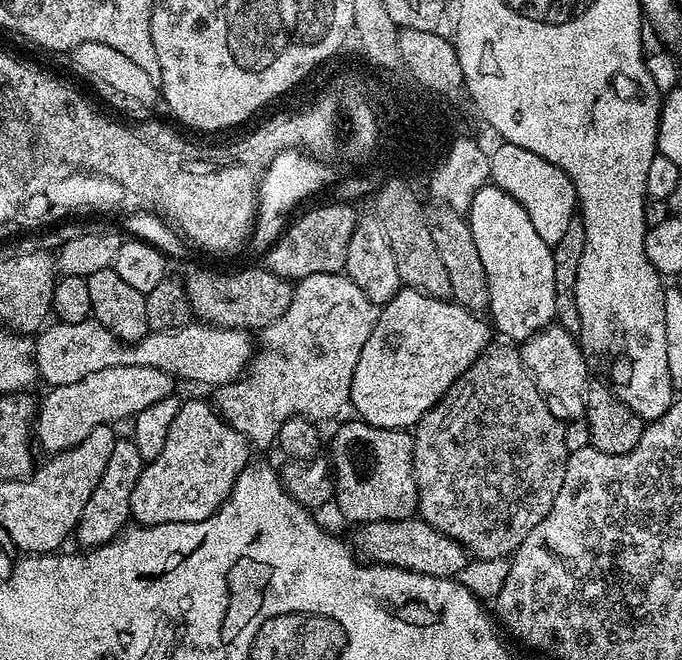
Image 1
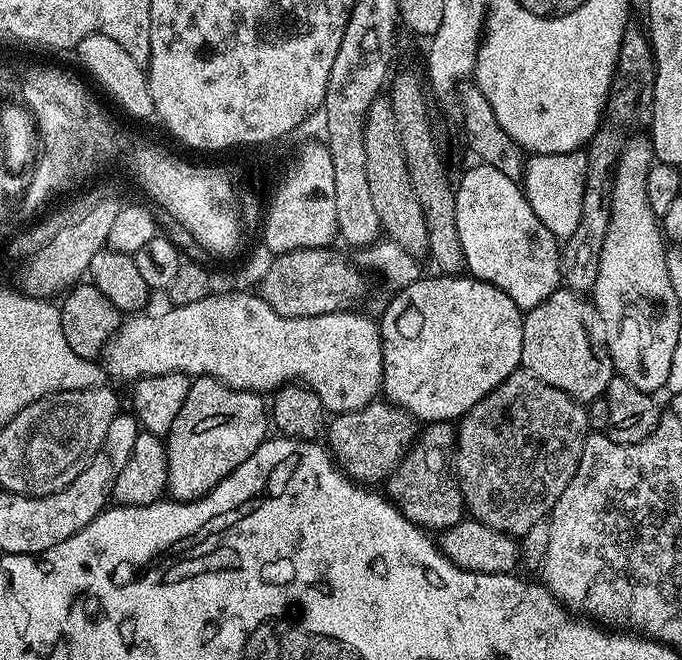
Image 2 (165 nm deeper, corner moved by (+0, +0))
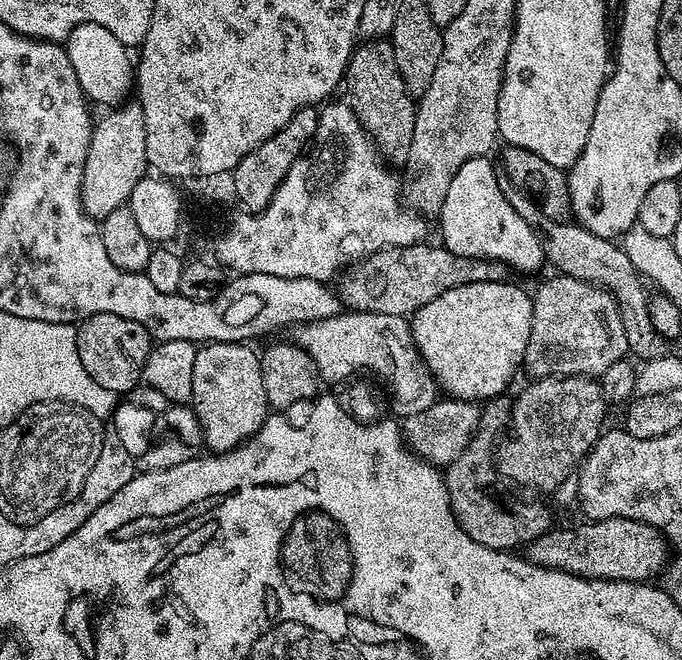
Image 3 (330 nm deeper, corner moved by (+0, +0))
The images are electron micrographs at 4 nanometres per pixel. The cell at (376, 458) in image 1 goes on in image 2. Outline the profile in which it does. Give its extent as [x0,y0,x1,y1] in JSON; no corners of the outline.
[386,420,466,534]

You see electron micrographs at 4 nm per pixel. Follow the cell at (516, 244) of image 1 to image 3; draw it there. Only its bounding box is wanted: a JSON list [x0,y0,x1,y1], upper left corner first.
[438,156,546,274]

